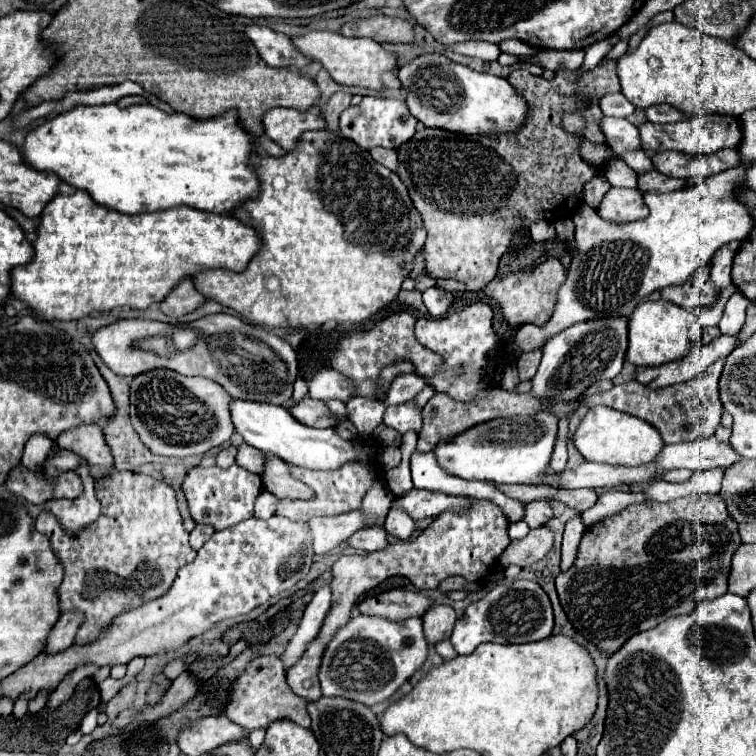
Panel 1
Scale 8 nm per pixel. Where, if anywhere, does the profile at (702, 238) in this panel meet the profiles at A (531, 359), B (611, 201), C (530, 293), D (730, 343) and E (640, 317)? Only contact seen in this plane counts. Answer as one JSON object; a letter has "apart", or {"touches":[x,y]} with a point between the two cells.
{"A":{"touches":[531,350]},"B":{"touches":[626,221]},"C":{"touches":[554,304]},"D":"apart","E":{"touches":[635,308]}}

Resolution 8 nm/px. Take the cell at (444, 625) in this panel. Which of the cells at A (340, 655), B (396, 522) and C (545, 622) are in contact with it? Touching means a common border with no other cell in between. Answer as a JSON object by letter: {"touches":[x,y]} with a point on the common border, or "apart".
{"A":{"touches":[423,631]},"B":"apart","C":{"touches":[452,628]}}

